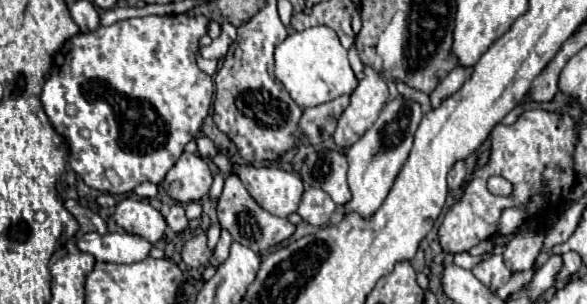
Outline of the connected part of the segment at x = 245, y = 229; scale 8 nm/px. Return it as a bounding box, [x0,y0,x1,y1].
[217,176,295,254]

